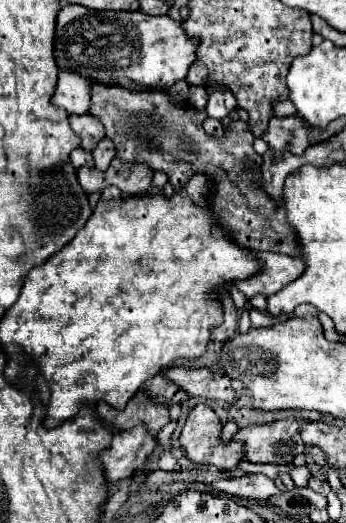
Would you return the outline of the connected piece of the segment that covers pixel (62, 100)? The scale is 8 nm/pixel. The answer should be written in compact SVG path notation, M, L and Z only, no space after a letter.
M62 71L58 75L52 105L74 115L84 115L90 107L90 83L80 75Z

